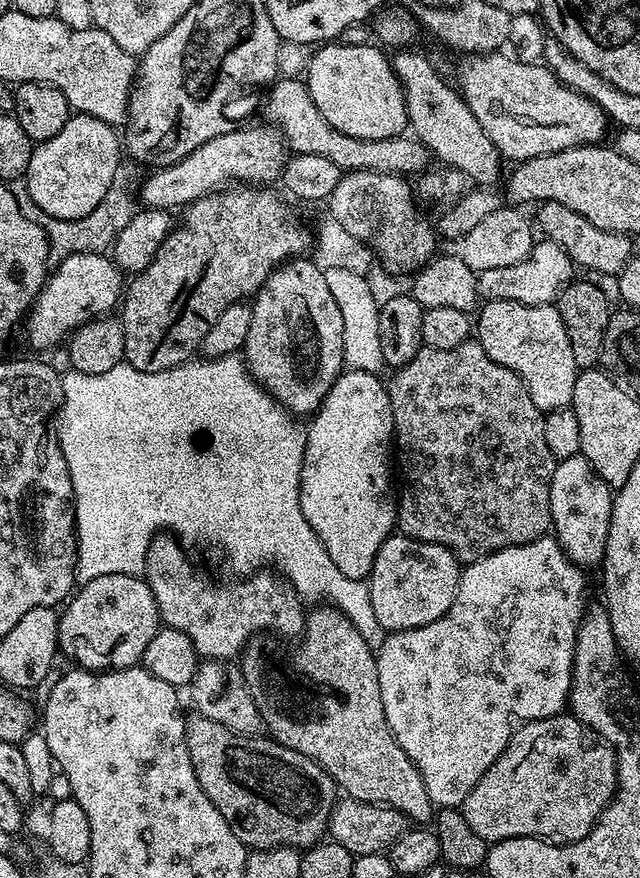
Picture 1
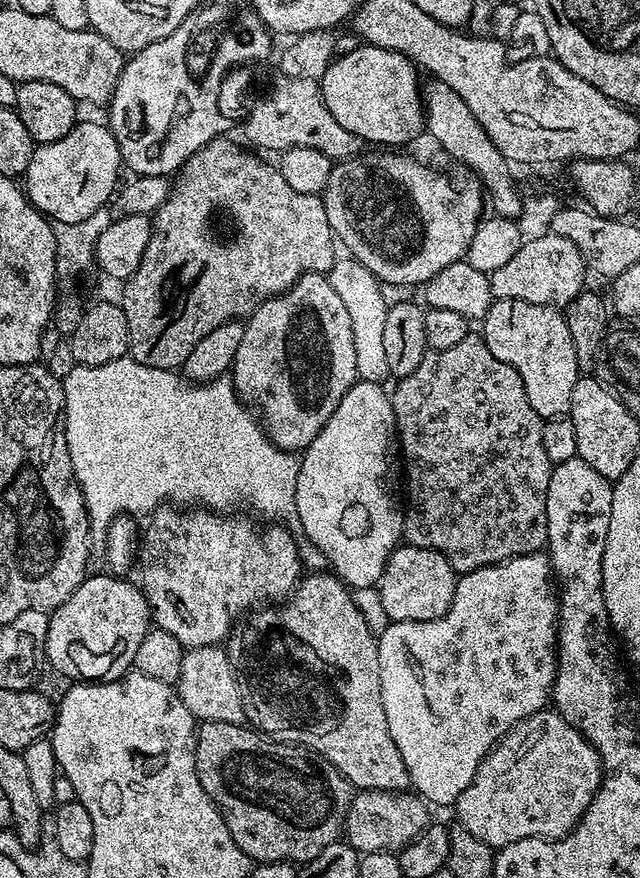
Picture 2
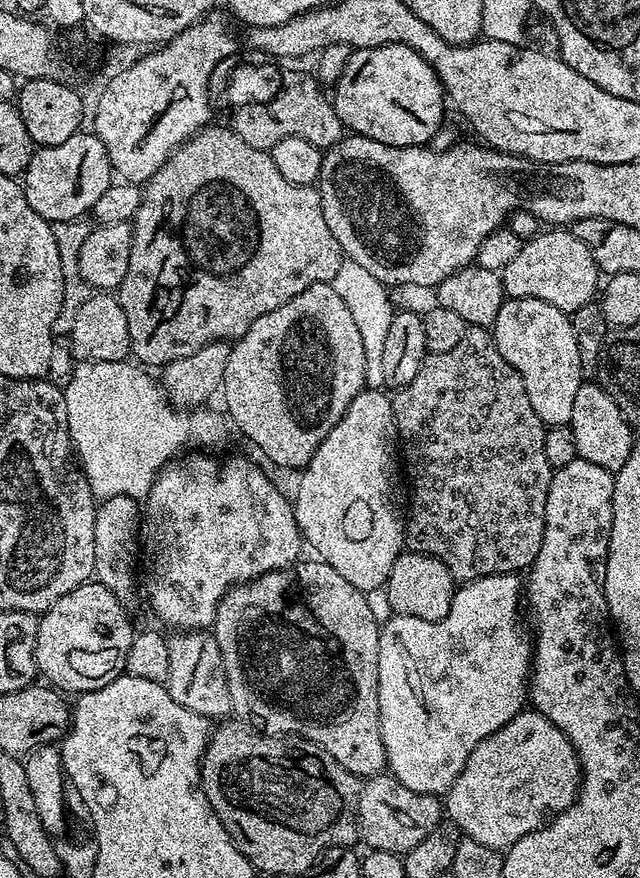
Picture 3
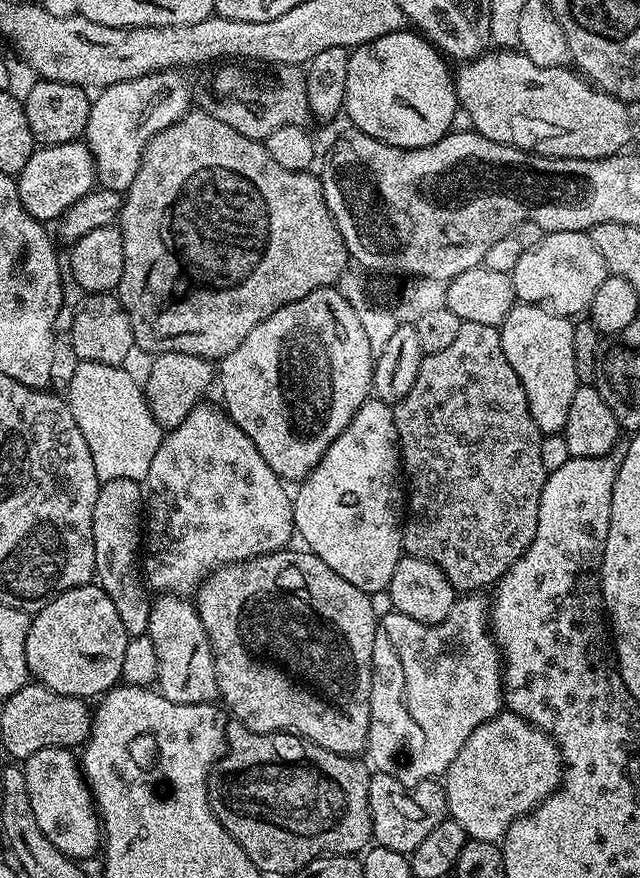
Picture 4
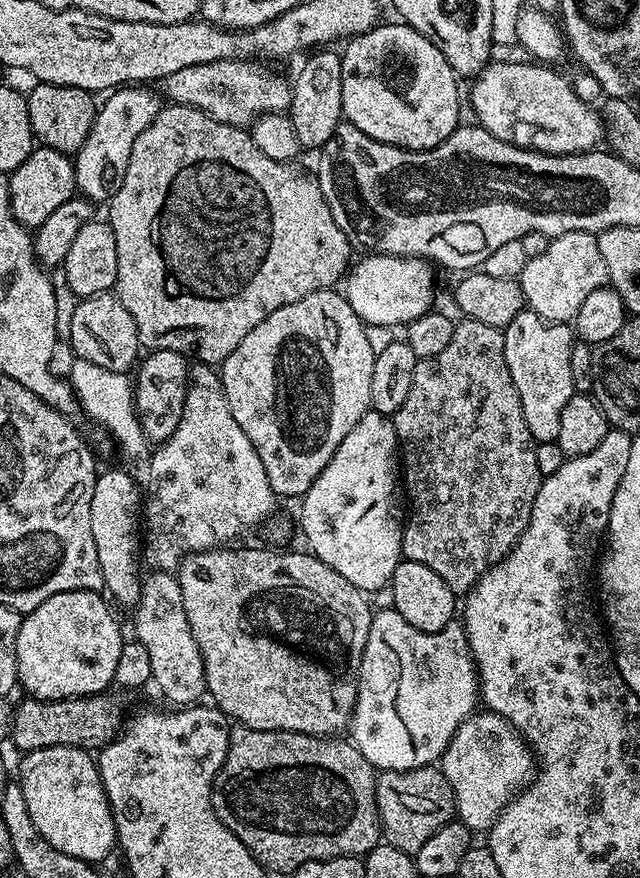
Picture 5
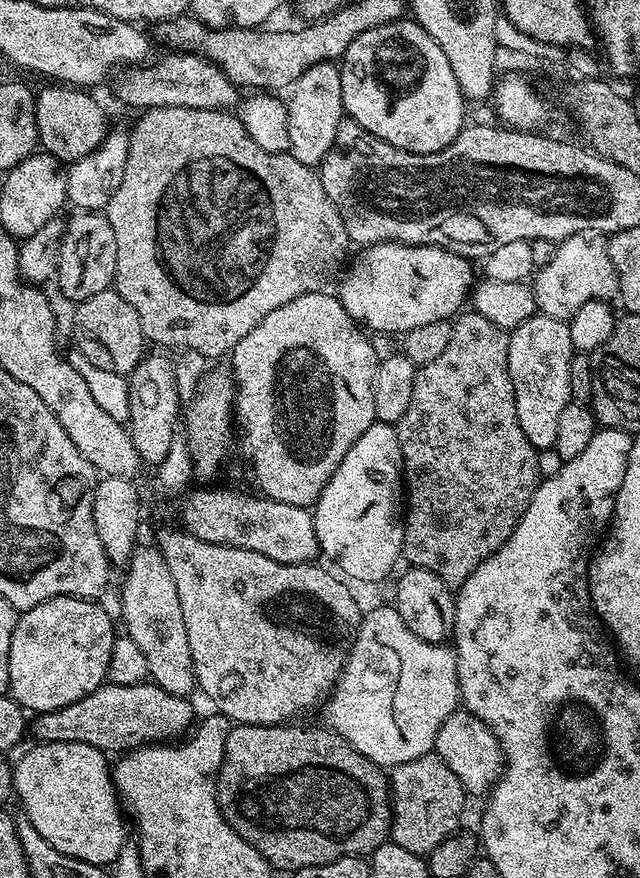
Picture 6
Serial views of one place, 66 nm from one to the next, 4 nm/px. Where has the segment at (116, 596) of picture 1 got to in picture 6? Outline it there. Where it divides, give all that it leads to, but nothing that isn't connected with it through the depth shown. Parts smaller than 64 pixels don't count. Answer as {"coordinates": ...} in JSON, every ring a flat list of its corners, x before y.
{"coordinates":[[55,596,33,608,25,608,16,617,14,638,10,638,10,682,8,692,32,714,53,712,86,698,108,680,110,652,118,628,112,625,106,609,92,598,82,596]]}

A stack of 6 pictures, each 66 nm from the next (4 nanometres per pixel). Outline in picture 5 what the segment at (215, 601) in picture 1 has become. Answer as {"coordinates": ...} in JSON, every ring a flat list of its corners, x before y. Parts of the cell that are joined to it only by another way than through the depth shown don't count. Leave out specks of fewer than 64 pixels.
{"coordinates":[[199,362,191,365,188,393,182,410,182,418,178,422,178,430,174,430,174,434,170,434,170,438,163,441,157,448,160,449,156,453,154,453,155,451,151,453,152,461,148,464,148,488,146,484,142,511,142,556,145,561,148,559,149,569,169,574,175,573,179,569,180,561,185,556,192,552,207,552,213,548,231,545,236,542,232,540,246,535,251,528,258,527,275,510,278,497,276,491,270,486,270,478,266,478,266,466,262,466,262,458,258,458,258,450,250,442,250,438,246,438,246,430,242,430,242,426,238,426,238,422,234,422,234,414,230,414,230,406,224,397,220,373,213,365]]}

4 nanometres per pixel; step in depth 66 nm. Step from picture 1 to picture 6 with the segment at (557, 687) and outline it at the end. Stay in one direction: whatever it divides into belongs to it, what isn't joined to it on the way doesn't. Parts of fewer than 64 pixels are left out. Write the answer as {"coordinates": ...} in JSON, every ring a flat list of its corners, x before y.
{"coordinates":[[377,607,373,612,365,611,363,613,359,629,351,641,348,660,344,664,344,671,340,681,336,683,332,695,328,697,323,705,322,713,324,712,325,718,328,719,325,720,327,727,338,733,342,738,346,738,346,742,350,742,350,746,354,746,354,750,358,750,366,758,370,758,374,763,381,766,395,766,402,762,414,762,414,758,422,758,435,749,436,735,442,726,442,722,446,722,446,718,450,718,450,714,457,711,458,705,461,703,460,687,458,686,458,666,456,665,456,653,447,643,431,644,422,638,418,638,418,634,414,634,414,630,410,630,410,626,406,626,406,622,402,622,402,618,396,613,395,607]]}

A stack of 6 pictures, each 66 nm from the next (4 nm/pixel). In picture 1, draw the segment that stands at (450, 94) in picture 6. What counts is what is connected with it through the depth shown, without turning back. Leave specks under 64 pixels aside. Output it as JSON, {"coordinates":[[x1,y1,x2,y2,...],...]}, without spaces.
{"coordinates":[[325,42,311,53,306,71,306,83,310,90,310,98,318,110,322,110,322,118,334,126,334,130,342,130,342,134,350,134,354,138,394,138,401,135,409,127,407,103,404,90,392,69,391,59,379,52,379,47,372,48,367,44,341,44]]}

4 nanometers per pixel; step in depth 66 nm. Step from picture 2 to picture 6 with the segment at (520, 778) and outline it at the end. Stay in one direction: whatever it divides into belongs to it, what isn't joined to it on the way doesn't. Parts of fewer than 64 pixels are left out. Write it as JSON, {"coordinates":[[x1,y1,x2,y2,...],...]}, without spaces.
{"coordinates":[[457,710,450,714,450,718,446,718,446,722,442,722,442,726,436,735,435,755,442,758,442,762,446,762,446,766,450,766,450,770,454,770,454,774,458,774,458,782,462,782,465,793,469,797,480,796,491,792,492,787,500,779,500,773,504,771,504,752,500,748,500,739,490,731,486,726,486,722,482,722,472,712,467,710]]}

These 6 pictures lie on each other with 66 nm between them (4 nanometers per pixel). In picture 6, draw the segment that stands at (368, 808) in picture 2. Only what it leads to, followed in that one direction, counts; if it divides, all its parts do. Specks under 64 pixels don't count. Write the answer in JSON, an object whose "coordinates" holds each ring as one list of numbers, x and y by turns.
{"coordinates":[[429,754,422,758,414,758,414,762,402,762,395,765,390,772,390,795,392,798,392,831,391,843,402,846,402,850,410,850,414,854,427,857,429,852,448,836,452,836,461,827,460,819,464,816,464,800,466,793,462,782,458,782,458,774,442,762,442,758]]}

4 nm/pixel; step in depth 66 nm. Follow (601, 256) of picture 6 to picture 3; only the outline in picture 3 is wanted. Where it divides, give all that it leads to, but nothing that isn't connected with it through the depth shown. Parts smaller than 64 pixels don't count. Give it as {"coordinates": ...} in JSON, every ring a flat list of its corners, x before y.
{"coordinates":[[541,230,531,240,521,243,514,262,506,266,504,277,504,295,508,298,542,298,542,302,550,302,550,306,558,306,558,310,569,314,578,311,582,306,593,303,602,280,600,267,594,262,594,254,571,230]]}

